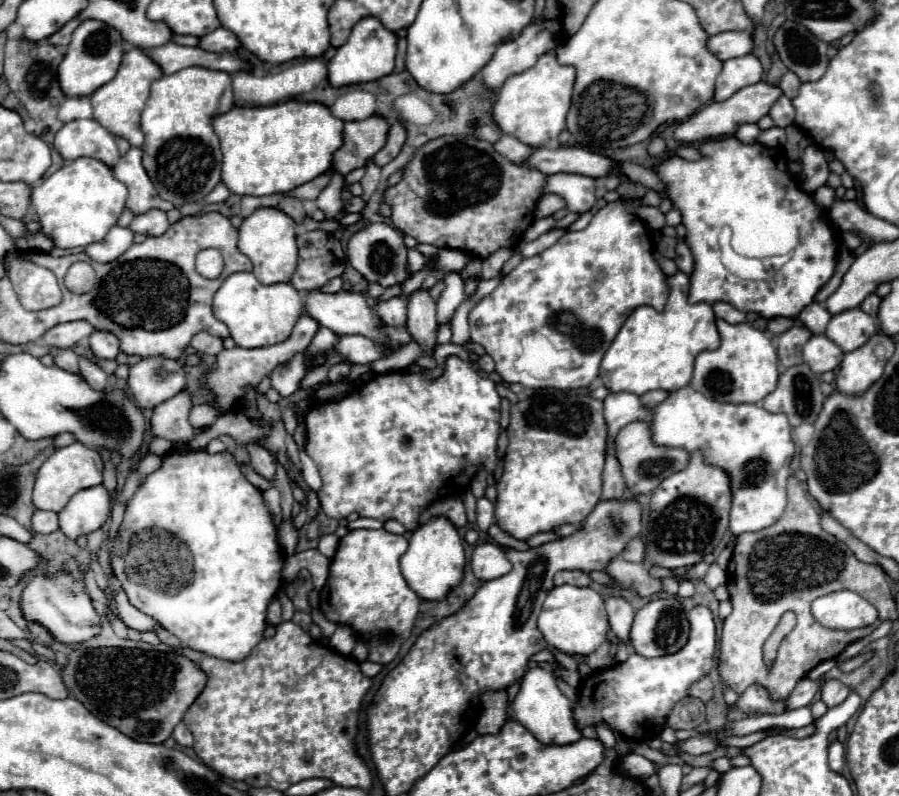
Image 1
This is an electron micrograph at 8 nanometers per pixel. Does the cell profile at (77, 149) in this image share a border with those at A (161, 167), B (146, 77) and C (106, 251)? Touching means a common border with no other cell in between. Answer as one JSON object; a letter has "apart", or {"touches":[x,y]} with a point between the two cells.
{"A":"apart","B":{"touches":[104,126]},"C":"apart"}

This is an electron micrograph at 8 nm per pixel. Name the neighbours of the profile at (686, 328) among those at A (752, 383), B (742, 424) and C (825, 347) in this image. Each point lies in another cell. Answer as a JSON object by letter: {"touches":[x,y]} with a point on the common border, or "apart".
{"A":{"touches":[706,350]},"B":{"touches":[627,391]},"C":"apart"}

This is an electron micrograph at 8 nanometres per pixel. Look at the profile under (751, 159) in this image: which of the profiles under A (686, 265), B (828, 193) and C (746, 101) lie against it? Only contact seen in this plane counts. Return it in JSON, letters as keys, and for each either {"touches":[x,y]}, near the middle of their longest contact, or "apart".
{"A":{"touches":[691,254]},"B":{"touches":[818,203]},"C":{"touches":[715,137]}}

